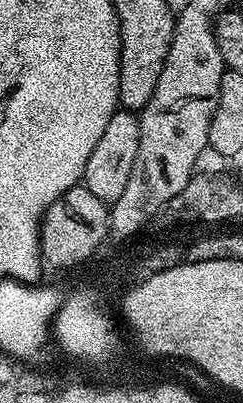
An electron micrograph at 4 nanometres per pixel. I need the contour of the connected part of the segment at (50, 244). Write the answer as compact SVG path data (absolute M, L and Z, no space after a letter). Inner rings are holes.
M78 185L67 189L45 210L41 219L41 257L53 267L77 267L97 251L97 246L110 234L110 208L91 189Z

